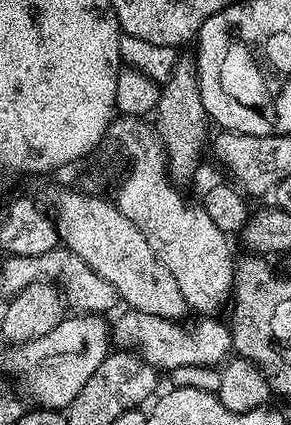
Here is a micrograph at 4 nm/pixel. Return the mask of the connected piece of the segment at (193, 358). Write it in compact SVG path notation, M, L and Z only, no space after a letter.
M130 308L124 311L124 314L110 327L112 343L116 347L138 354L150 366L155 367L156 371L183 370L186 366L218 367L232 353L228 323L218 322L220 320L218 317L200 317L195 330L186 330L182 321L173 318L153 316Z

